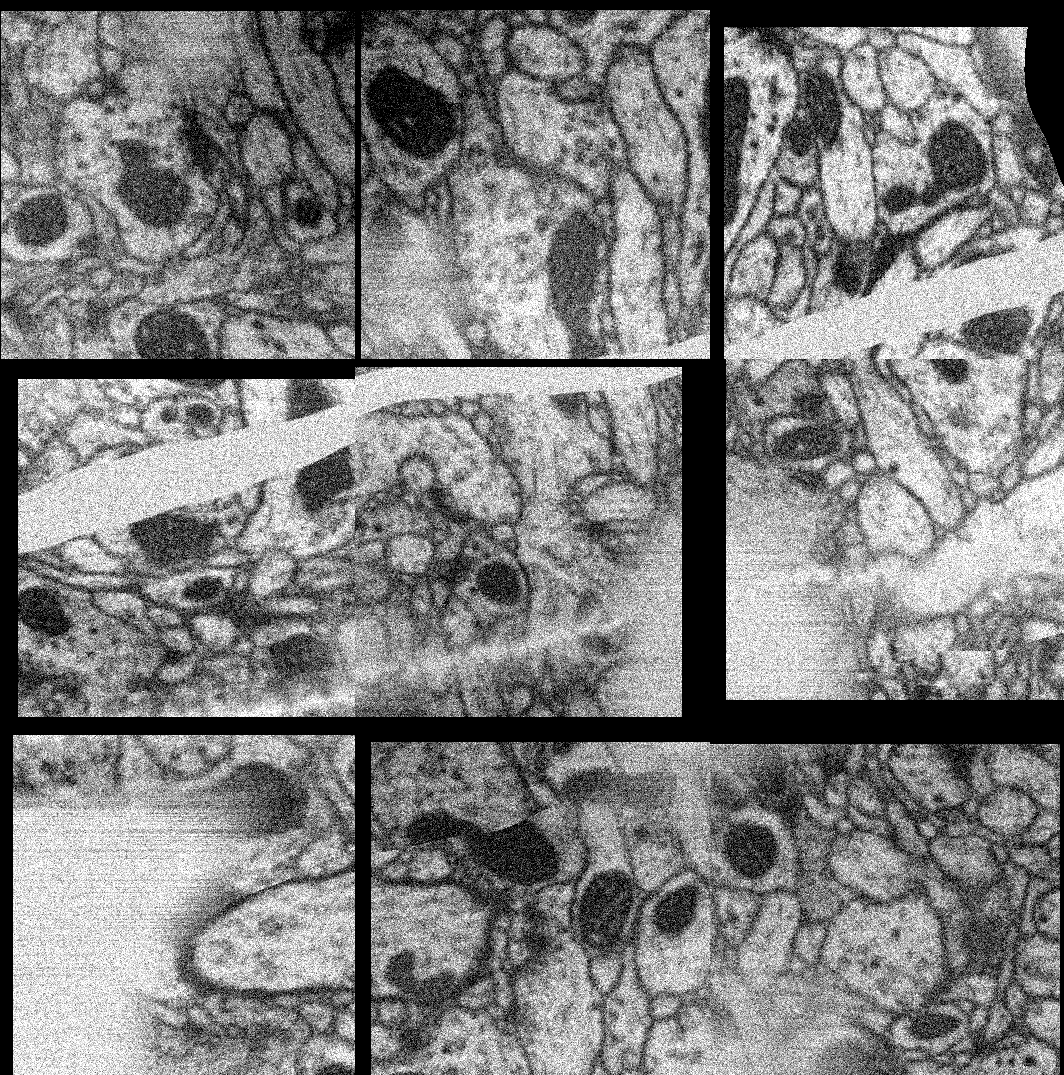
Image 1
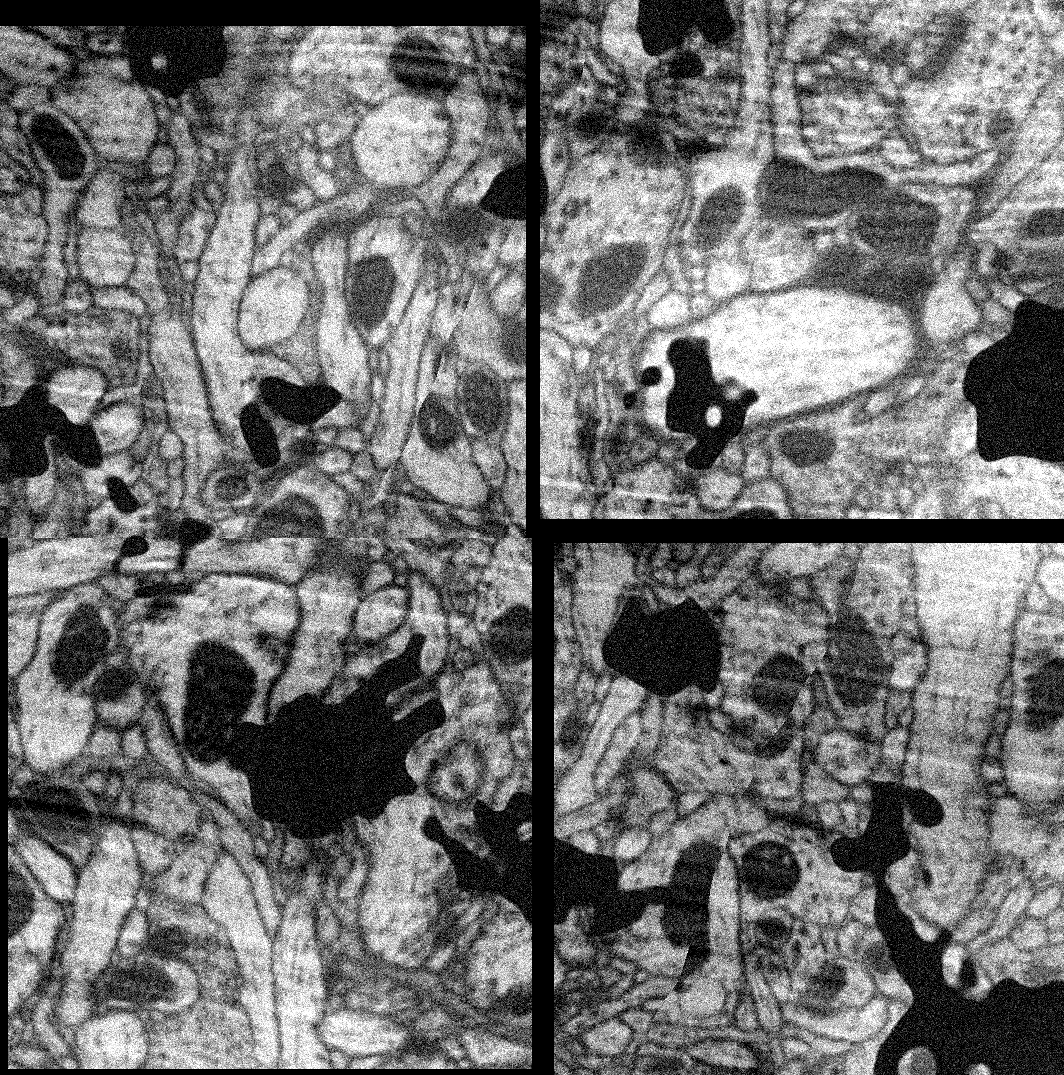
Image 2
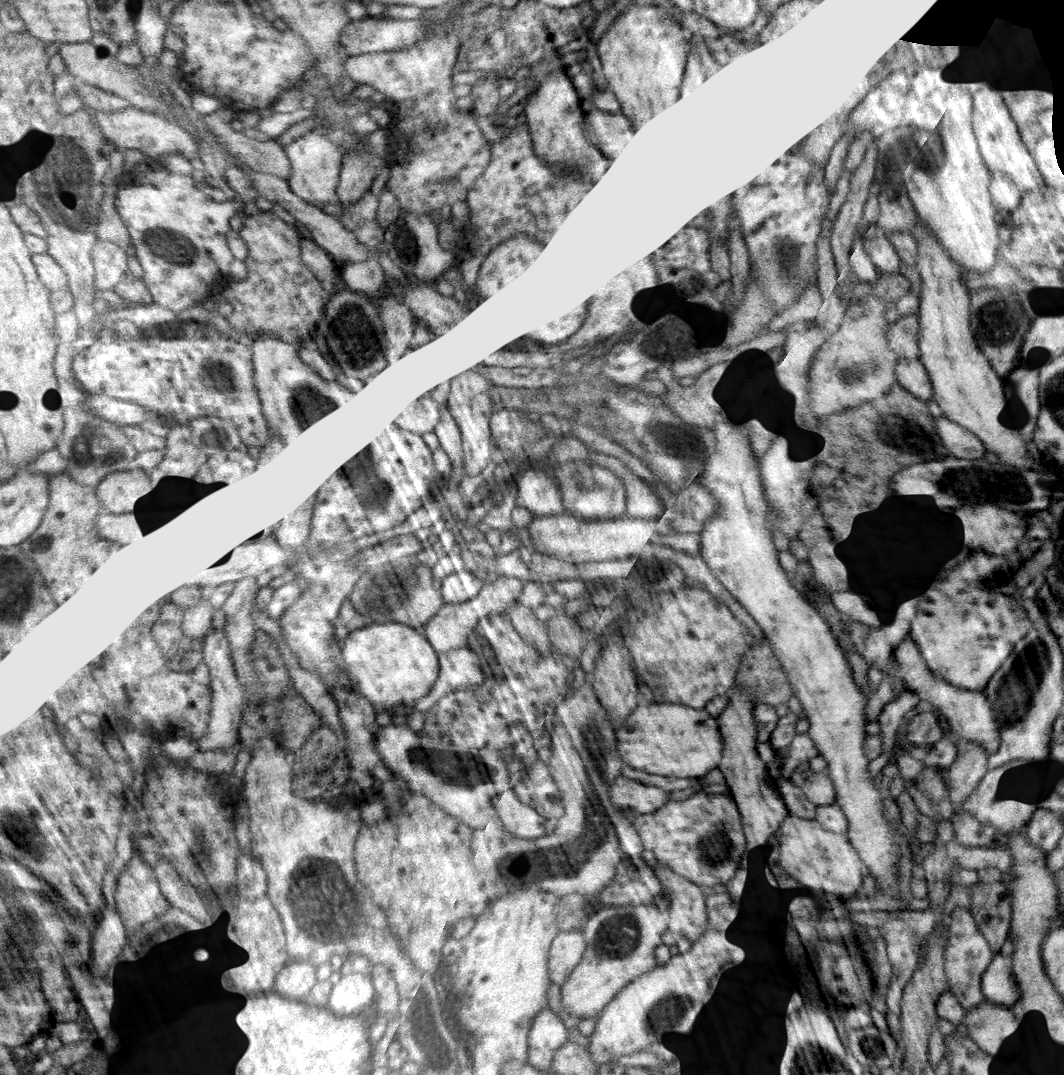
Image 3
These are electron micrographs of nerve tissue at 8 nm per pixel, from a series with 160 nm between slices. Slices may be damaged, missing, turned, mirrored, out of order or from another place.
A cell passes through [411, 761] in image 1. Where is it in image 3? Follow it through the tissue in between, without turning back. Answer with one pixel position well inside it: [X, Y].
[426, 869]

